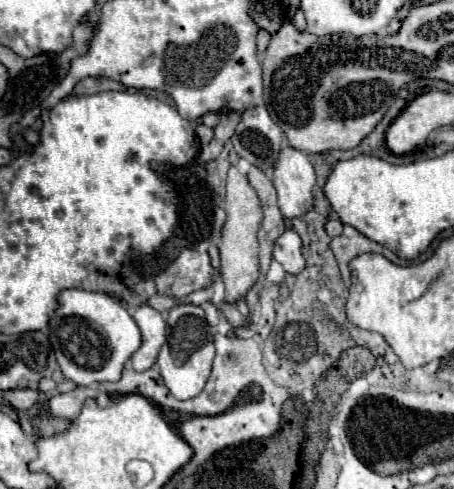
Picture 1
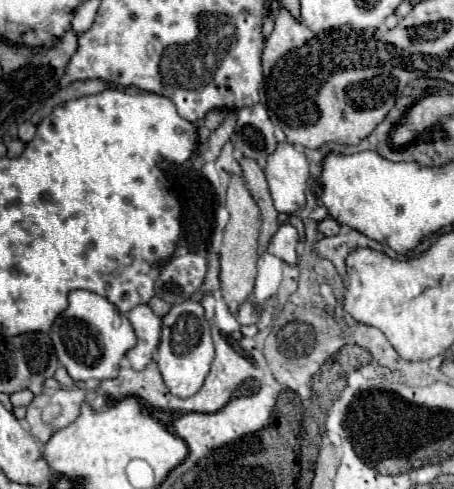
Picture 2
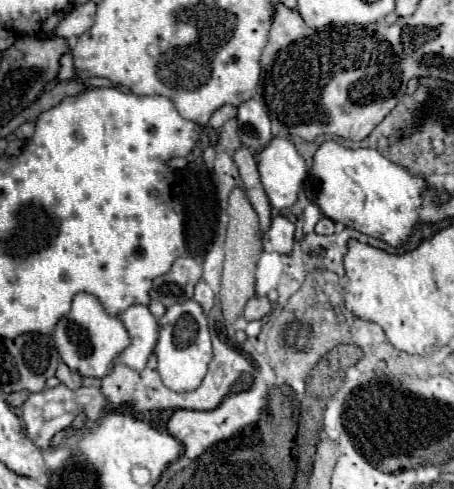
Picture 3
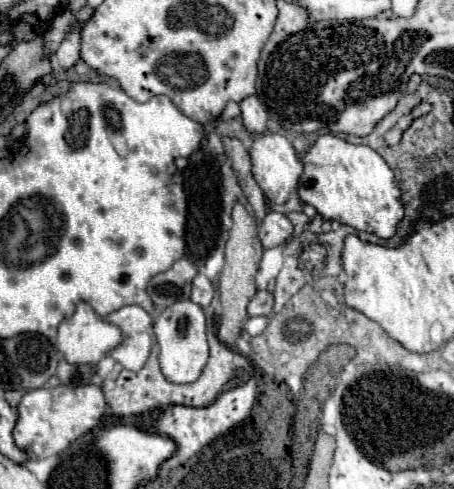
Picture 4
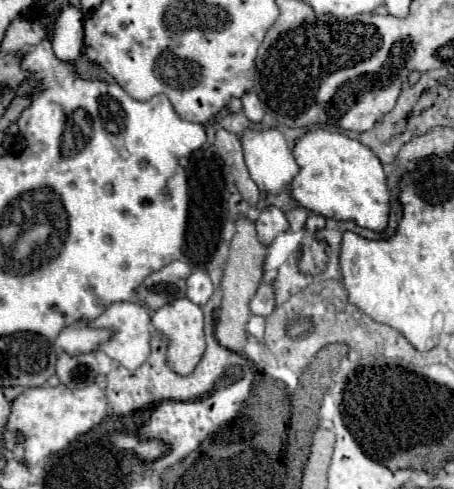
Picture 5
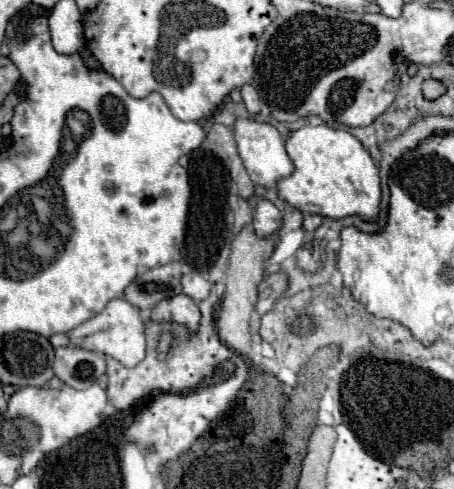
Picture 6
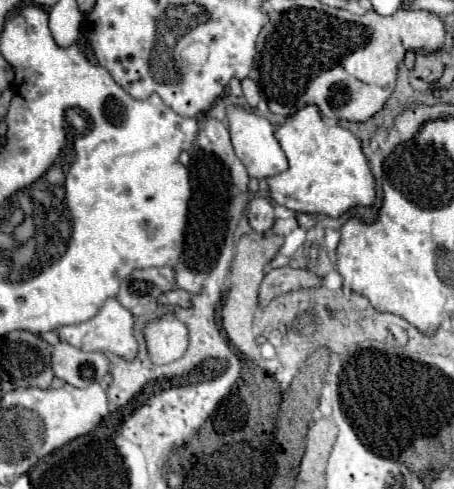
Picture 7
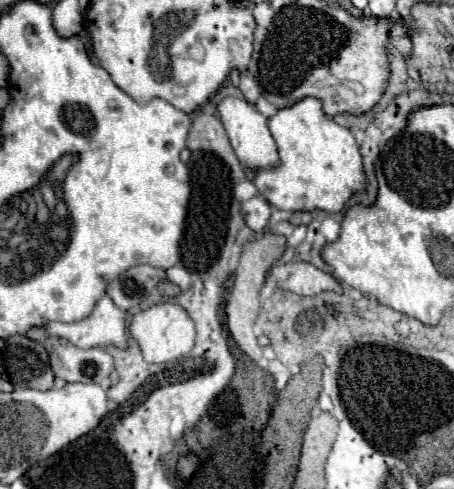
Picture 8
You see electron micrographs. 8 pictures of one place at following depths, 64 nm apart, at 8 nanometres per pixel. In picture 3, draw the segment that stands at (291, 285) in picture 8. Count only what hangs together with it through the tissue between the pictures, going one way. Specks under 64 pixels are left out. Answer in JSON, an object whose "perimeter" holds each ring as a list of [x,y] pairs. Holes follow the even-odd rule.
{"perimeter":[[[254,296],[248,300],[248,304],[244,308],[244,318],[246,320],[264,318],[270,314],[270,310],[272,310],[272,302],[266,296]]]}

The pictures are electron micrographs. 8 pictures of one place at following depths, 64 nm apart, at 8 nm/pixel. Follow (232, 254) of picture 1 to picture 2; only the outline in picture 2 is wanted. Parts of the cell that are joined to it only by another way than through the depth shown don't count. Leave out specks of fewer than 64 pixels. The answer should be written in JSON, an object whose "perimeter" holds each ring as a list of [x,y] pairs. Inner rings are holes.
{"perimeter":[[[232,176],[226,196],[226,210],[230,214],[230,222],[226,224],[224,242],[220,248],[220,290],[228,310],[236,314],[240,304],[246,302],[254,290],[256,260],[258,260],[258,232],[260,232],[260,210],[240,176]]]}

